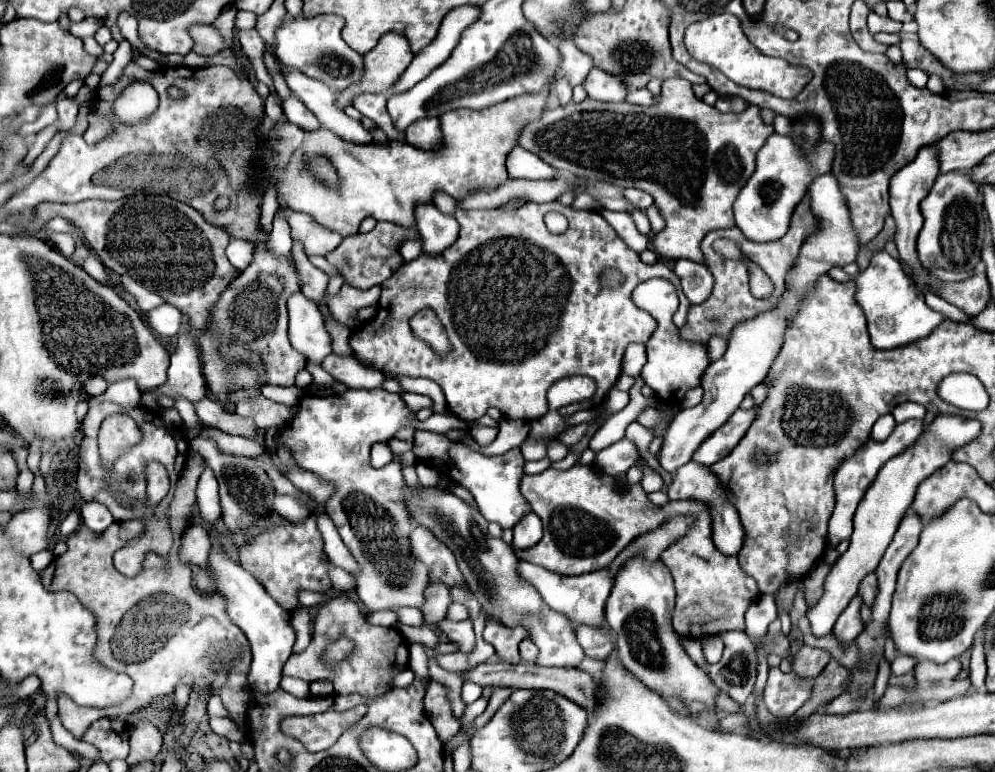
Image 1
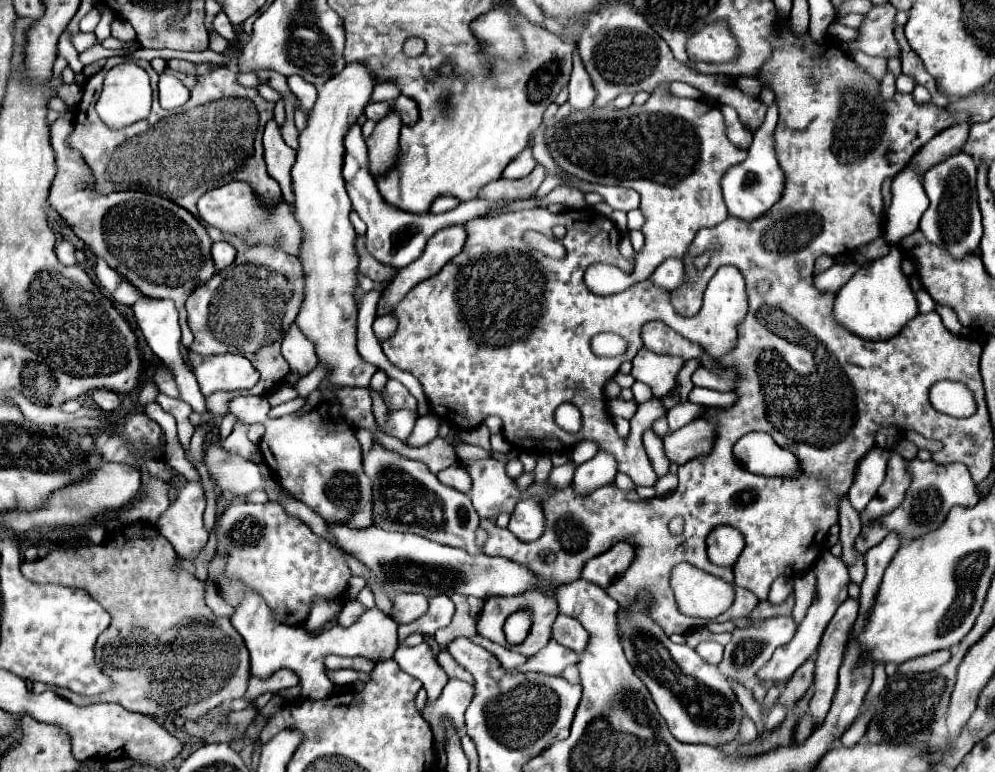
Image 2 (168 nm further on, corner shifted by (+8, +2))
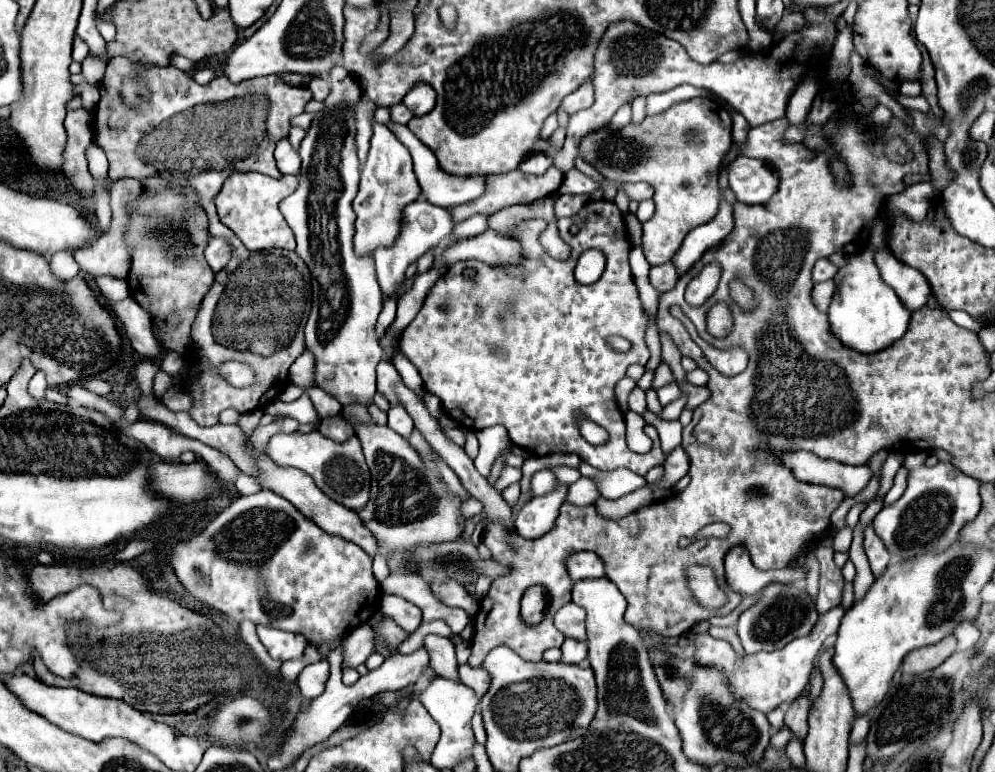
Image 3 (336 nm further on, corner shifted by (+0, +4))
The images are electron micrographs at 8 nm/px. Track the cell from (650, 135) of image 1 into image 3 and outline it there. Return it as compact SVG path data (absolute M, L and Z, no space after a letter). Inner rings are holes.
M695 97L683 103L677 103L675 107L669 107L661 115L647 115L639 125L625 125L623 129L609 129L601 127L589 135L585 135L579 143L579 155L593 165L607 181L613 183L637 183L645 181L649 183L655 193L655 213L649 221L643 223L643 253L649 261L649 265L663 265L673 259L673 255L679 251L685 235L703 225L709 223L717 211L721 201L735 203L735 195L731 189L719 187L719 167L723 157L729 153L733 145L731 139L731 117L725 107L715 103L713 99Z

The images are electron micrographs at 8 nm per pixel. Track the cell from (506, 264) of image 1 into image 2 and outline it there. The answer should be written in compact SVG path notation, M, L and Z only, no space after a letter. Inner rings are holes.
M525 209L493 217L477 217L465 223L465 229L467 245L463 253L459 253L451 263L447 263L435 277L429 277L427 281L415 285L395 307L393 313L399 319L399 329L391 339L381 343L381 347L385 347L387 359L395 367L413 373L419 379L431 403L431 411L451 427L457 425L463 431L475 429L487 417L495 415L503 421L503 437L513 447L519 447L519 451L529 451L535 455L545 455L545 451L563 453L575 443L589 439L597 443L599 451L607 451L617 459L619 473L629 475L635 485L653 487L657 475L643 447L643 431L649 429L655 419L665 415L665 407L659 399L650 399L639 404L632 417L629 436L621 439L615 431L613 419L609 419L603 387L617 373L623 361L633 361L641 347L639 331L643 323L651 319L663 319L663 323L667 323L679 335L703 347L703 351L715 361L731 353L737 341L737 327L747 315L745 279L739 269L731 265L721 267L709 281L709 293L701 313L697 313L695 317L681 317L675 313L669 301L669 291L655 287L649 279L631 285L623 293L615 293L615 301L611 299L611 295L595 295L585 287L583 273L589 265L595 263L615 265L625 273L633 273L633 261L627 261L619 253L621 233L617 231L615 223L607 217L591 213L589 209L569 209L563 213L551 213L549 209ZM555 225L567 227L567 235L561 239L561 245L567 249L565 259L545 257L543 253L525 245L525 231L533 229L547 235L549 239L555 239L551 231ZM603 331L611 331L625 337L629 341L627 353L619 357L595 357L595 353L591 351L591 337ZM567 401L577 405L583 415L583 427L575 435L569 435L559 429L553 419L555 409Z

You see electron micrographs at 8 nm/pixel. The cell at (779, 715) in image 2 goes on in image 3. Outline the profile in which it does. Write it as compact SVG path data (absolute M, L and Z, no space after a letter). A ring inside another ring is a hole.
M781 727L781 729L771 737L771 745L783 749L783 747L789 743L789 739L791 739L791 729L789 729L789 727Z

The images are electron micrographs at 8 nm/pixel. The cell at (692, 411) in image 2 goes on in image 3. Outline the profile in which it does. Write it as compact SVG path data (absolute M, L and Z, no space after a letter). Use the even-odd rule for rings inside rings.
M645 411L643 419L657 427L657 433L659 433L659 439L661 439L661 445L663 445L665 453L673 451L681 443L681 429L683 429L683 425L679 421L663 421L657 415L653 415L651 411Z

